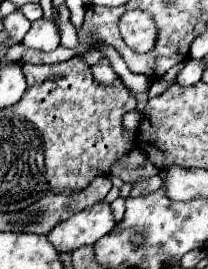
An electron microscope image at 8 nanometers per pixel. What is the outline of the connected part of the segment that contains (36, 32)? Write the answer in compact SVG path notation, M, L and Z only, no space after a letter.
M37 19L31 23L31 29L27 31L23 39L25 47L31 49L43 49L43 51L53 51L59 45L59 31L51 19Z

